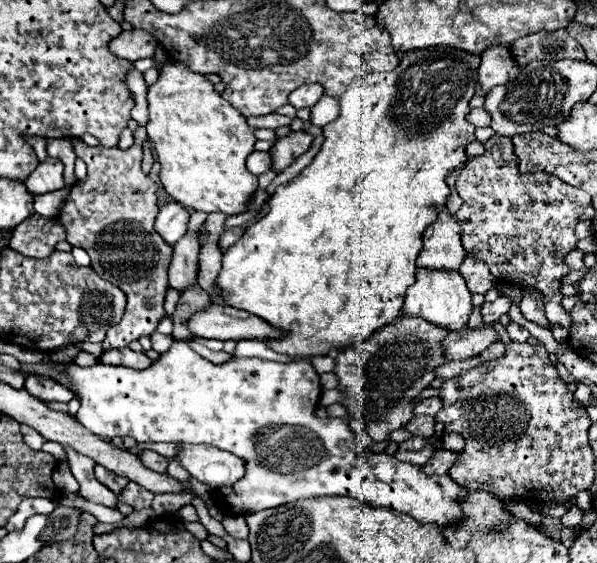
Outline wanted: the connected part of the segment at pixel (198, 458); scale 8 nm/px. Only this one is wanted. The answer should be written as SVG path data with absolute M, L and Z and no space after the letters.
M186 444L182 446L178 458L194 478L210 484L212 488L230 486L246 474L246 464L242 458L216 446Z

